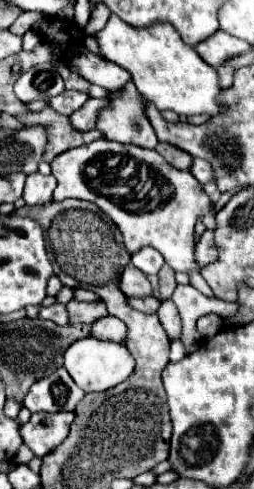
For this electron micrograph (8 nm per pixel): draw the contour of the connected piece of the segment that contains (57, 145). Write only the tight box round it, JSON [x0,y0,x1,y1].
[19,107,103,163]

